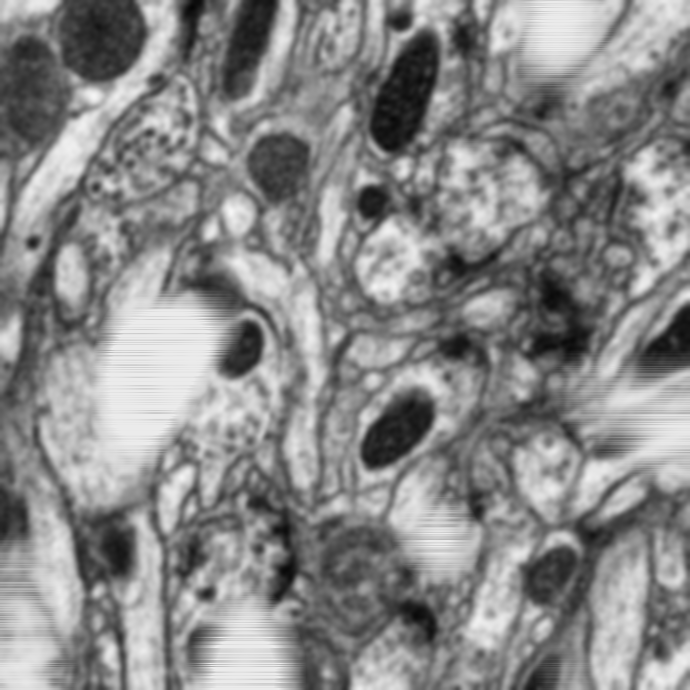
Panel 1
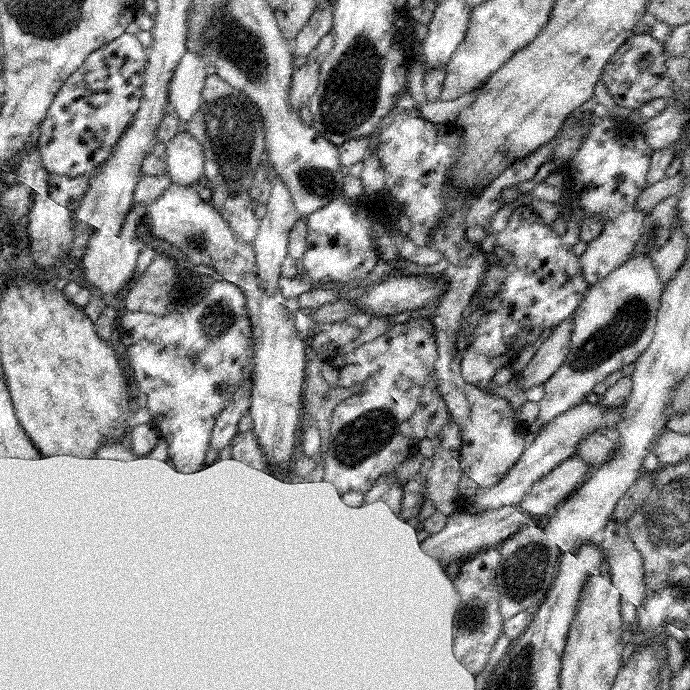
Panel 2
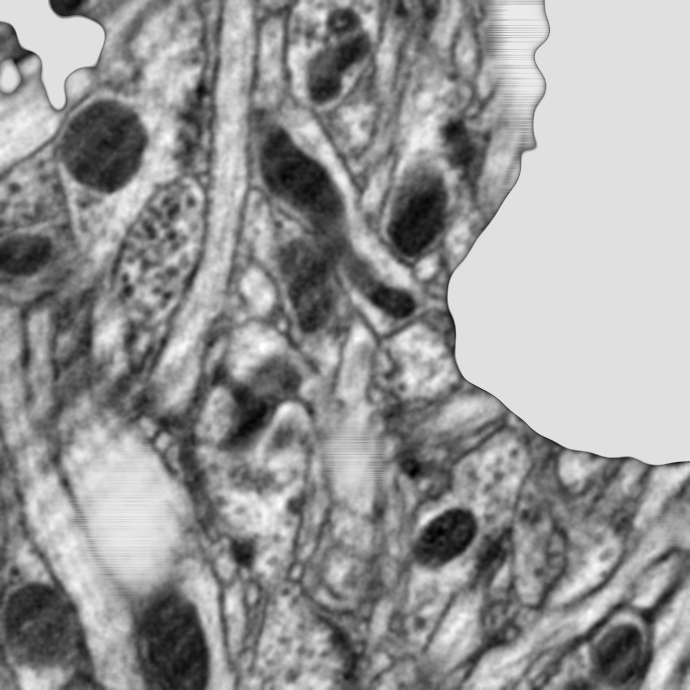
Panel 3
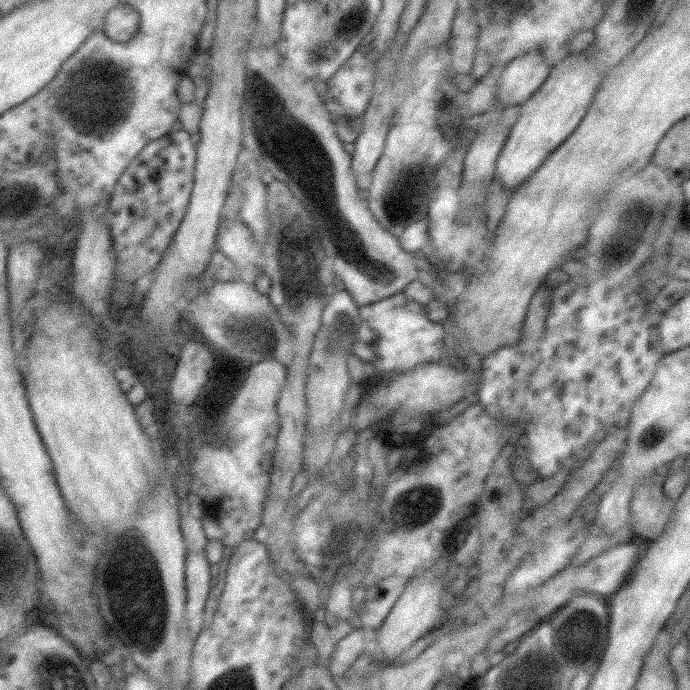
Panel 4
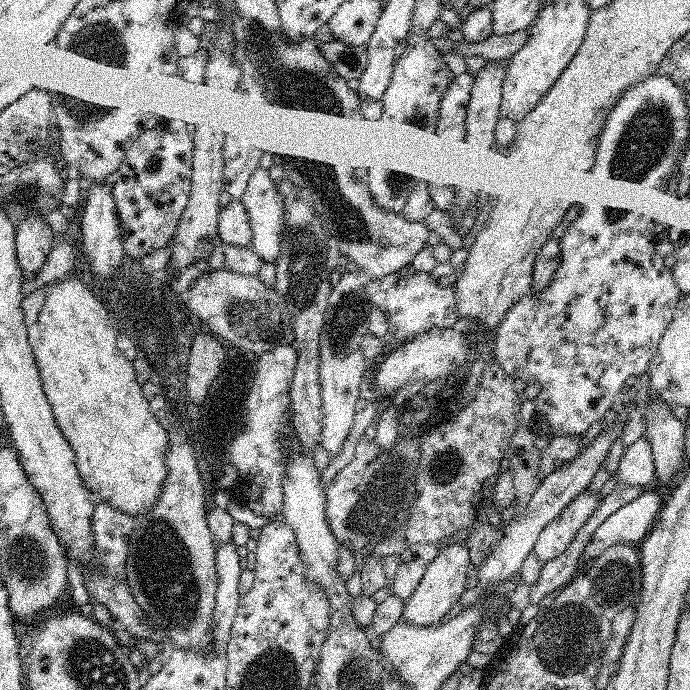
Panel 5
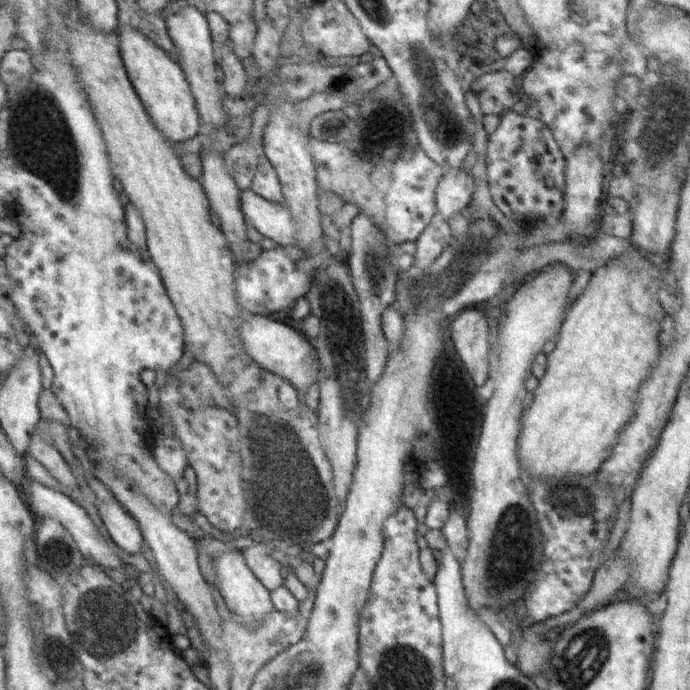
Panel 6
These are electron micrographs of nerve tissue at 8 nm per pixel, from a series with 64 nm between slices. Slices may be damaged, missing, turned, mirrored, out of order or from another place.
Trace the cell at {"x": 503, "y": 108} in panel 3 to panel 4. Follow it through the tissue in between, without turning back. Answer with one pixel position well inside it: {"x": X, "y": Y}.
{"x": 483, "y": 99}

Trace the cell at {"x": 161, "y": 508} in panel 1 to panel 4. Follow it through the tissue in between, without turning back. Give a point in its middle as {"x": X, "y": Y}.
{"x": 198, "y": 573}

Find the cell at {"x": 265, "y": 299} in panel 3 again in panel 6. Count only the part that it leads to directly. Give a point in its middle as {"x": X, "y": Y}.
{"x": 455, "y": 192}

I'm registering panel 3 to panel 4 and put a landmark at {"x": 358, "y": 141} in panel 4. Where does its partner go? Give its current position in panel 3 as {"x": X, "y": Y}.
{"x": 367, "y": 174}

